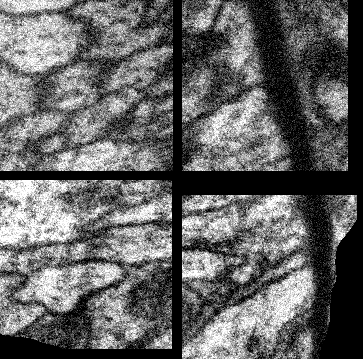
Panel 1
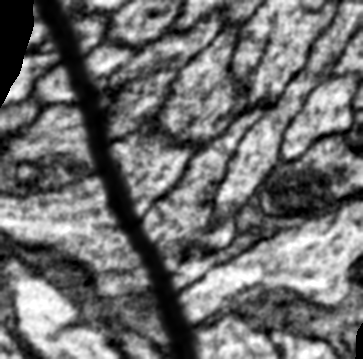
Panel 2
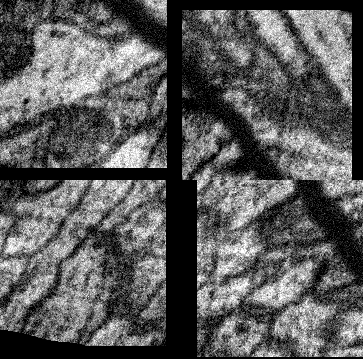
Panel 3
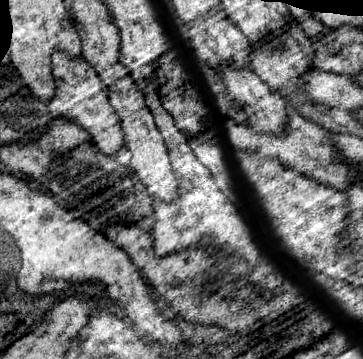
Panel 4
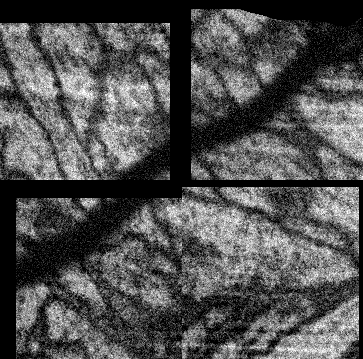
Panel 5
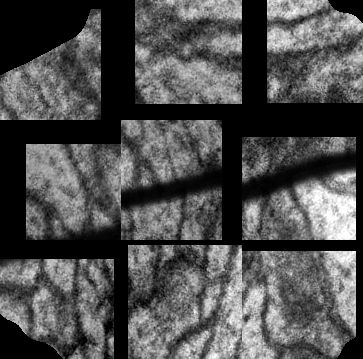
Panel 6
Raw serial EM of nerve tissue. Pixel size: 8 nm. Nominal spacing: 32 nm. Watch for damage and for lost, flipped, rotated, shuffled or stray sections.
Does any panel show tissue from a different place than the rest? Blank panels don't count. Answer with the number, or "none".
none

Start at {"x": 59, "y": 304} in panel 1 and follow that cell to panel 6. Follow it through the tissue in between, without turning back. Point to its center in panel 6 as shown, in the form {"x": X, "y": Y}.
{"x": 248, "y": 353}

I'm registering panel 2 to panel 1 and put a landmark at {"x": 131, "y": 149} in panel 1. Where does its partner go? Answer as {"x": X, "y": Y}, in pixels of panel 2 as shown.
{"x": 162, "y": 109}

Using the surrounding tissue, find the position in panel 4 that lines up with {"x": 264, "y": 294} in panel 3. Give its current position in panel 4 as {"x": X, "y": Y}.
{"x": 247, "y": 99}

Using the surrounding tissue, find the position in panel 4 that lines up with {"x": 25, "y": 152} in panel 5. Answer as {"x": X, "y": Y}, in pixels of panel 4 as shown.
{"x": 73, "y": 94}

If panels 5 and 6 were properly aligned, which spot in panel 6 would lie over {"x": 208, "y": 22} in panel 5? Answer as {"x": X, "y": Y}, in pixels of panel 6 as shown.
{"x": 49, "y": 324}

